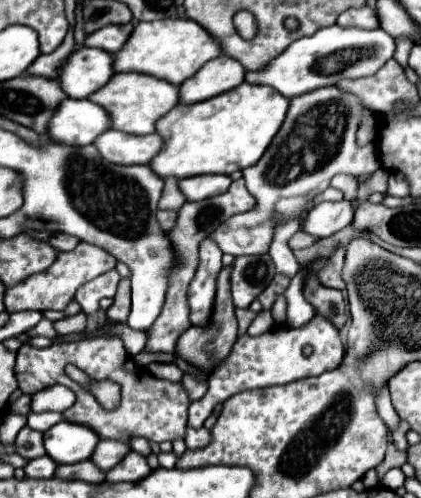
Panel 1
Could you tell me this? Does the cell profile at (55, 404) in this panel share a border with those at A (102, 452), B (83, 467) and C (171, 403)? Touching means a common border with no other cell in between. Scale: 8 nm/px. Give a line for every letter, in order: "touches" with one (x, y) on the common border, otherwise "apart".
A: apart
B: apart
C: touches (63, 386)

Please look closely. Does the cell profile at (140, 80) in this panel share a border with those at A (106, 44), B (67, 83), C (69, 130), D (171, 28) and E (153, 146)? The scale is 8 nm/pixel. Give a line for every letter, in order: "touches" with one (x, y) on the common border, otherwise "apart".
A: apart
B: touches (102, 86)
C: touches (103, 108)
D: touches (150, 75)
E: touches (131, 134)

